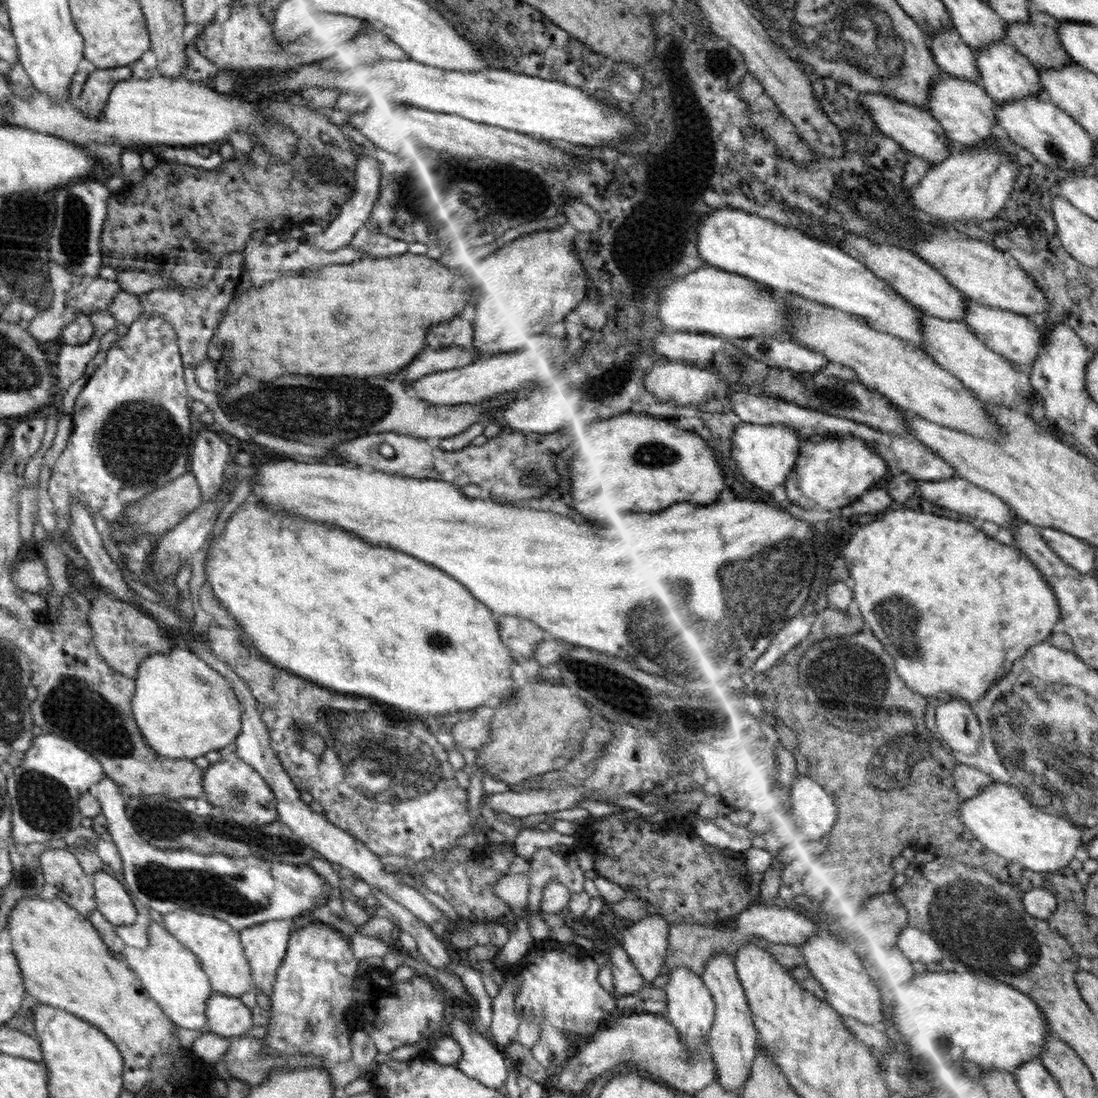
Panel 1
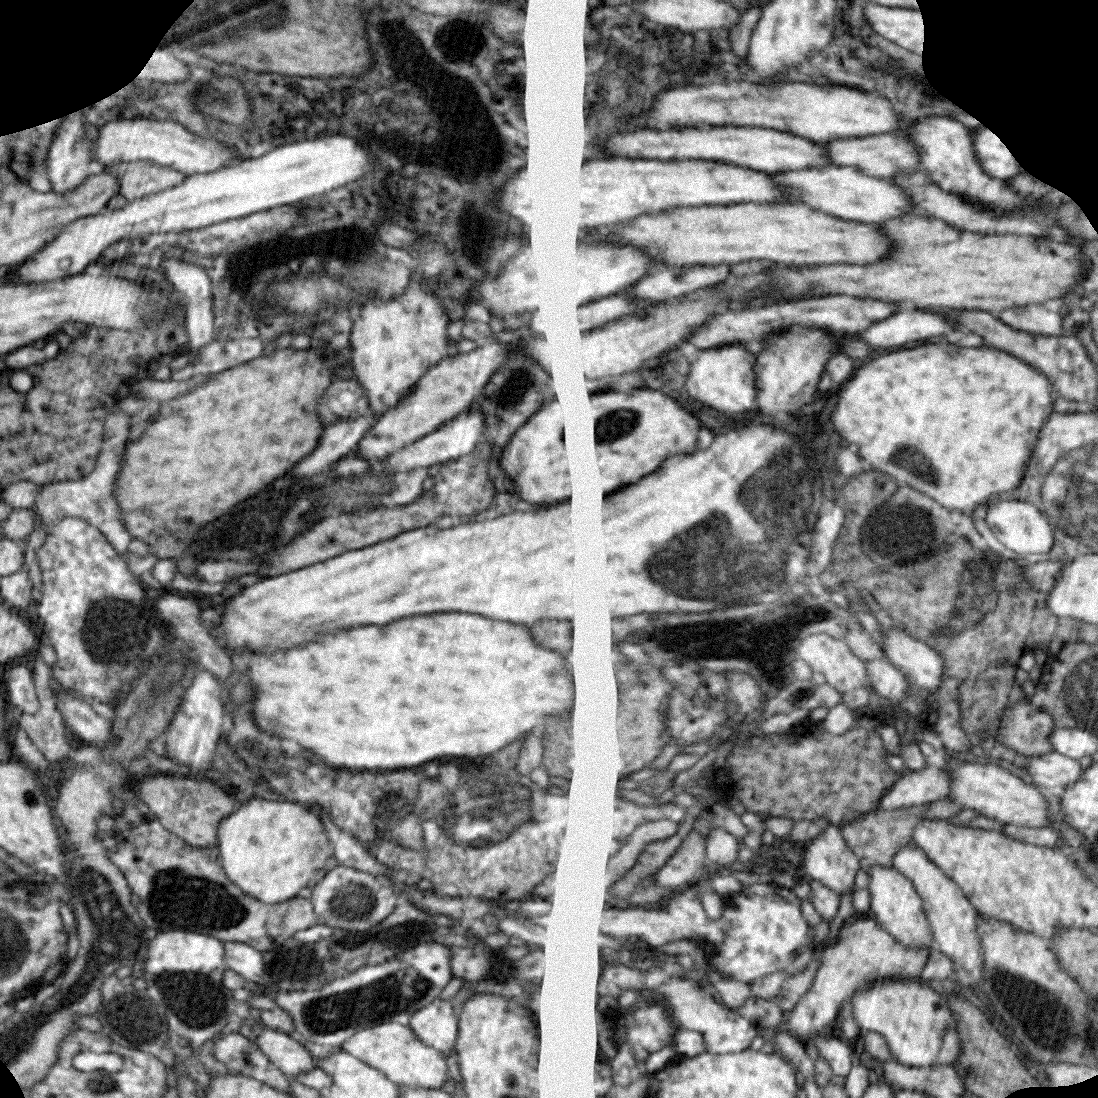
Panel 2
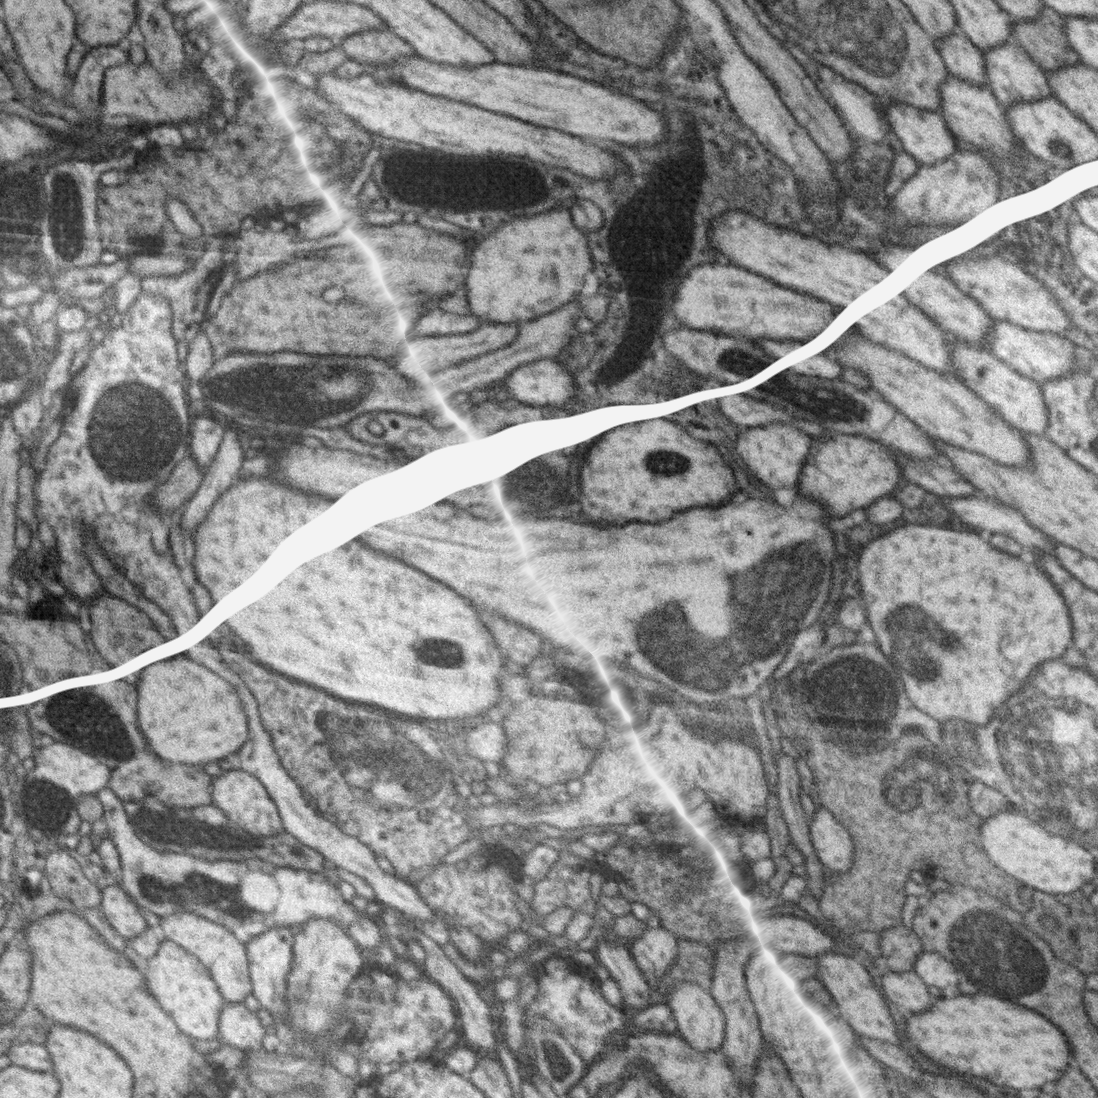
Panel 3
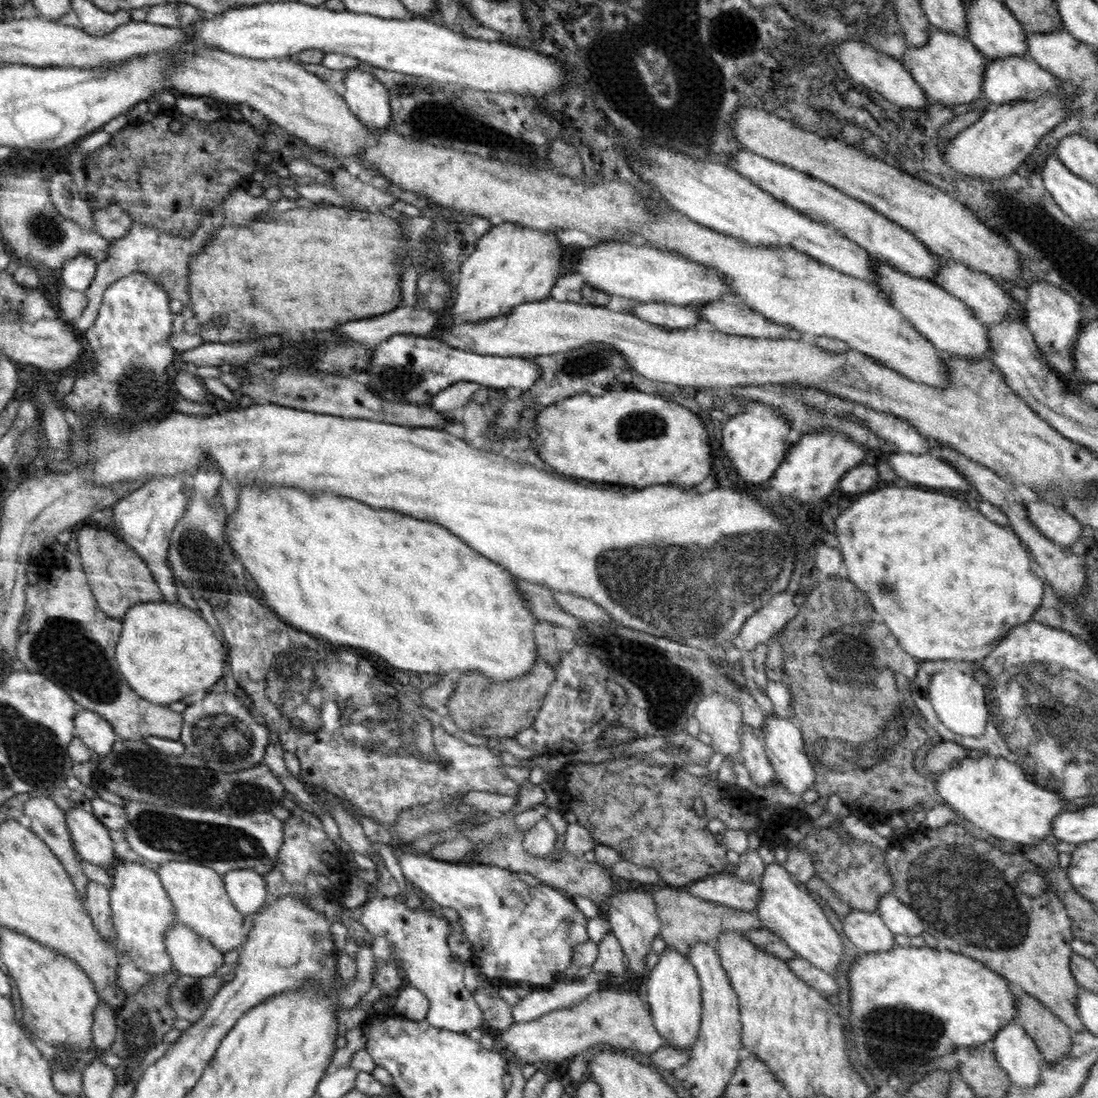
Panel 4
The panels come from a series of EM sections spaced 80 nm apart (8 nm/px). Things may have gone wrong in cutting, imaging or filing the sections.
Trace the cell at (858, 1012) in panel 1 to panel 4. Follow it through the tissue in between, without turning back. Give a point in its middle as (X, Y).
(790, 914)

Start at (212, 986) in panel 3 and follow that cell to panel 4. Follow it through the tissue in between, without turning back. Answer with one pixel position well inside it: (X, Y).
(142, 914)

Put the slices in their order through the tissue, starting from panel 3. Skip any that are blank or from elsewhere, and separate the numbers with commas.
3, 1, 2, 4

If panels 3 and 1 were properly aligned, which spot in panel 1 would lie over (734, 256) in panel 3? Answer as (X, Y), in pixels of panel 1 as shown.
(736, 262)

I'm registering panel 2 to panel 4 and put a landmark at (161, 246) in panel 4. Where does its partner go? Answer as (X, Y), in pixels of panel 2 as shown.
(64, 495)

